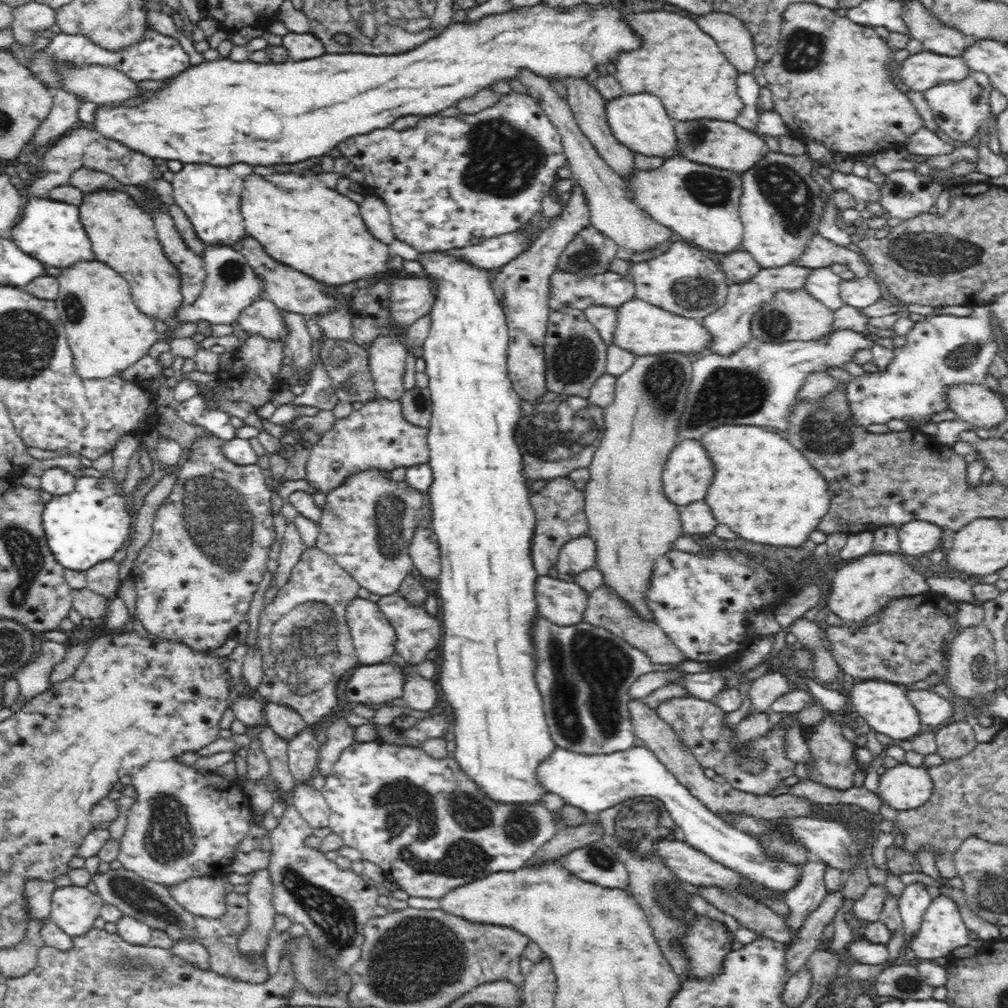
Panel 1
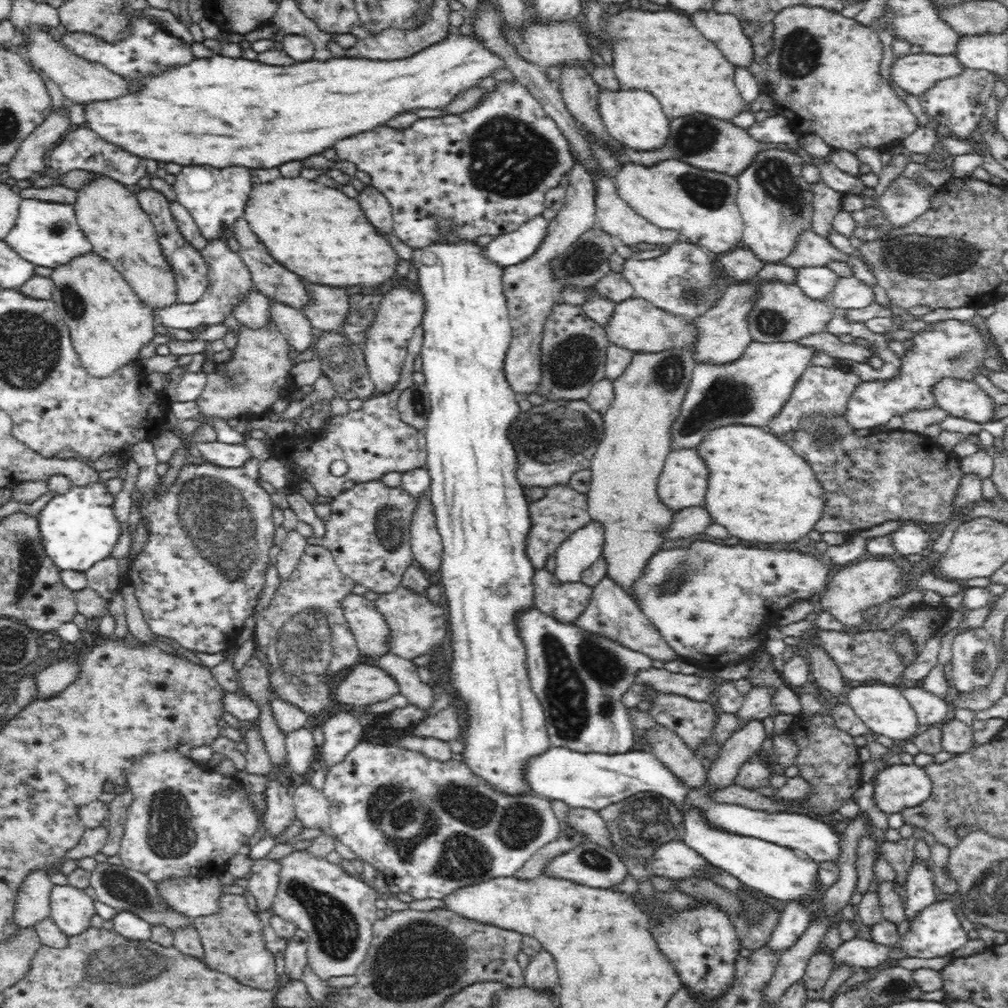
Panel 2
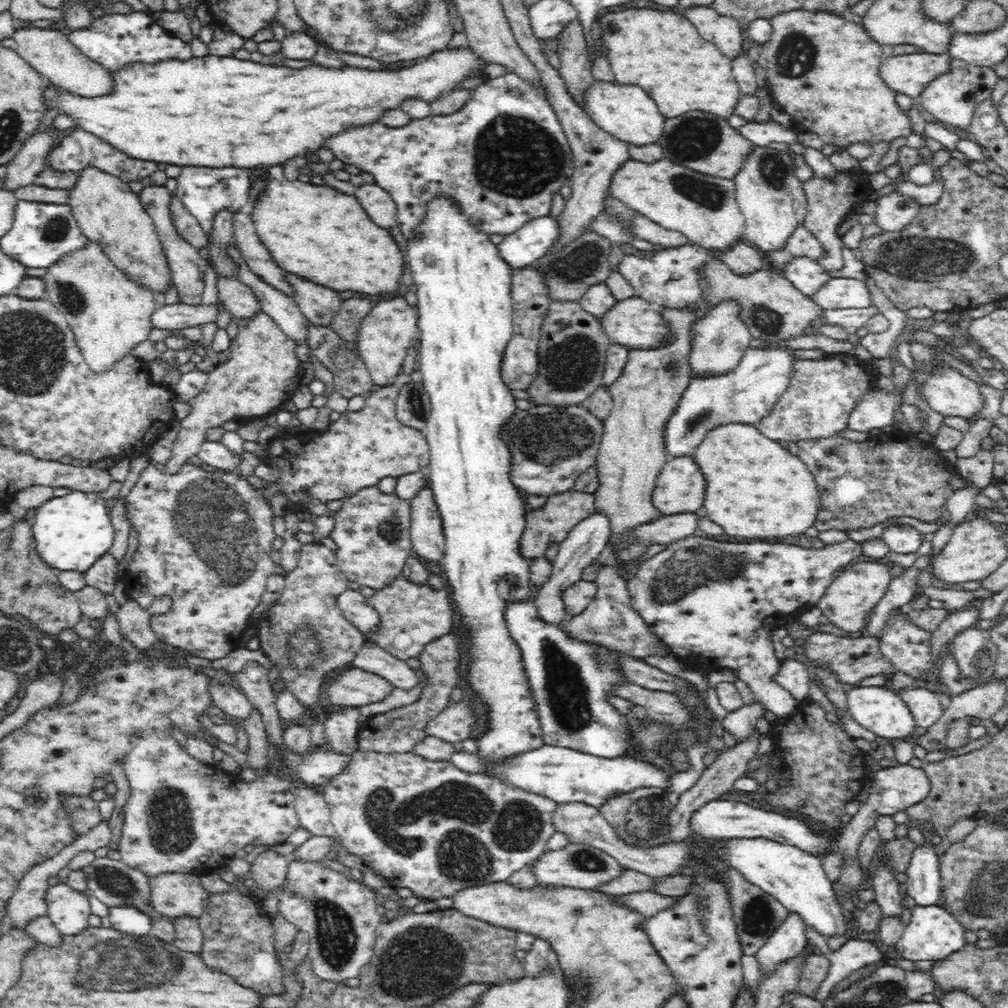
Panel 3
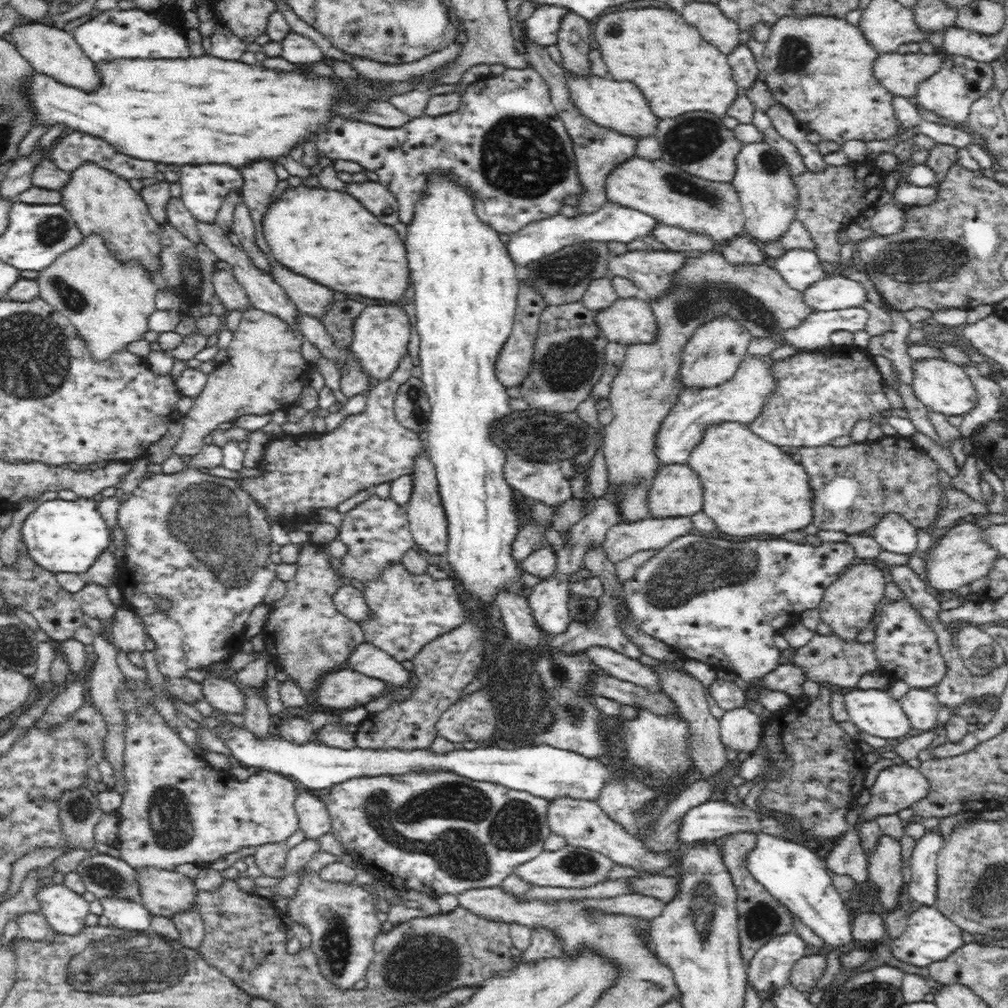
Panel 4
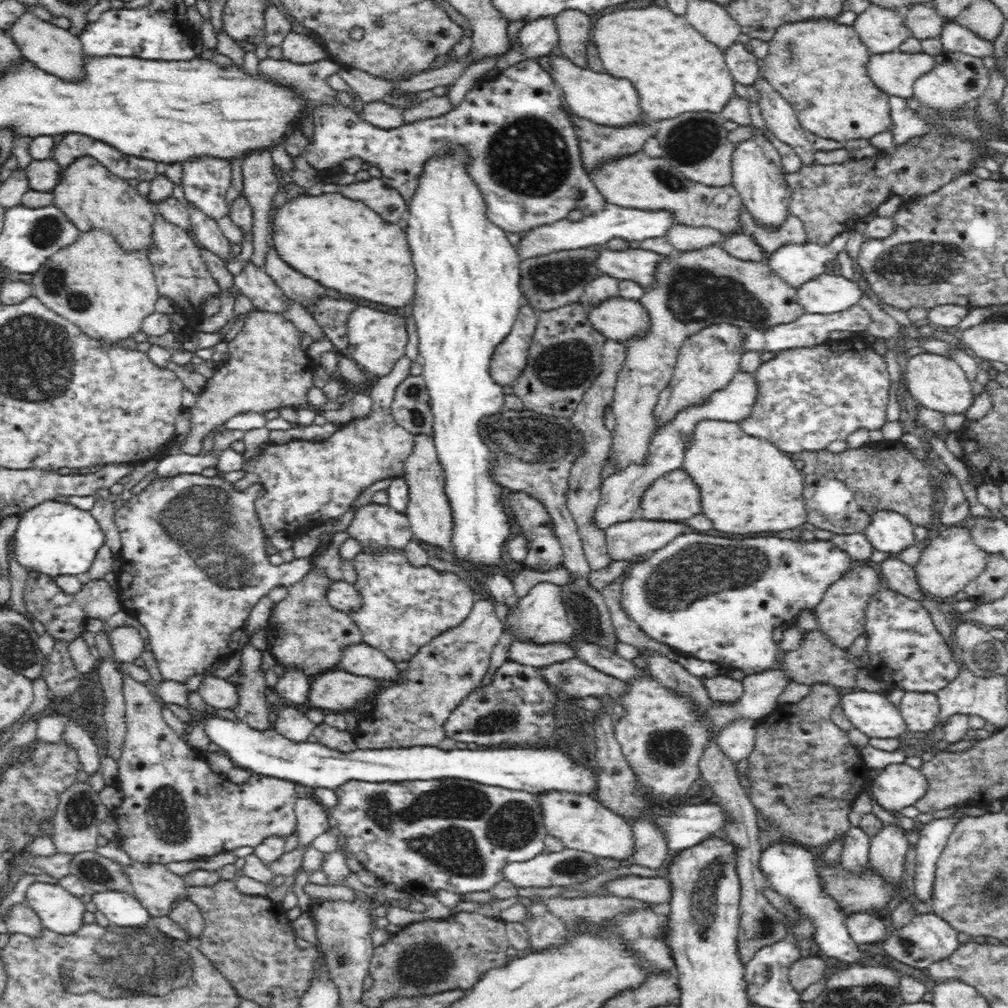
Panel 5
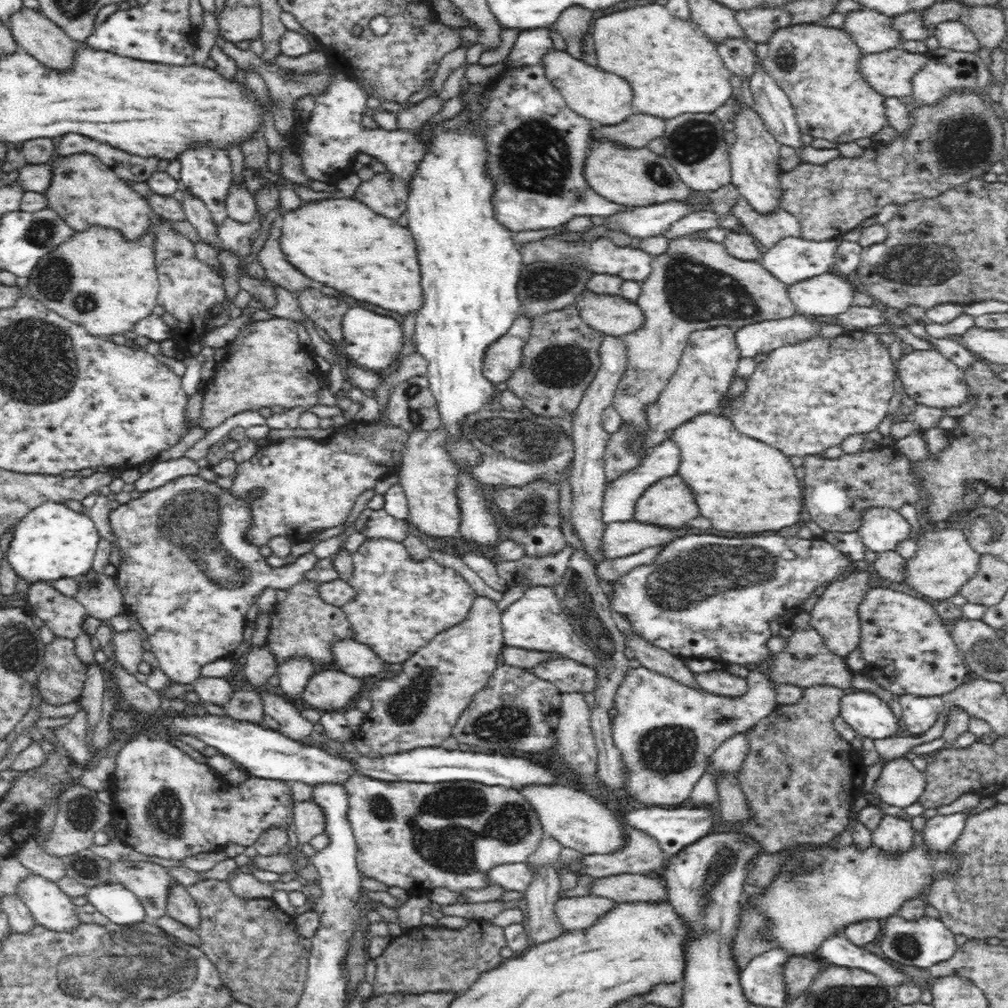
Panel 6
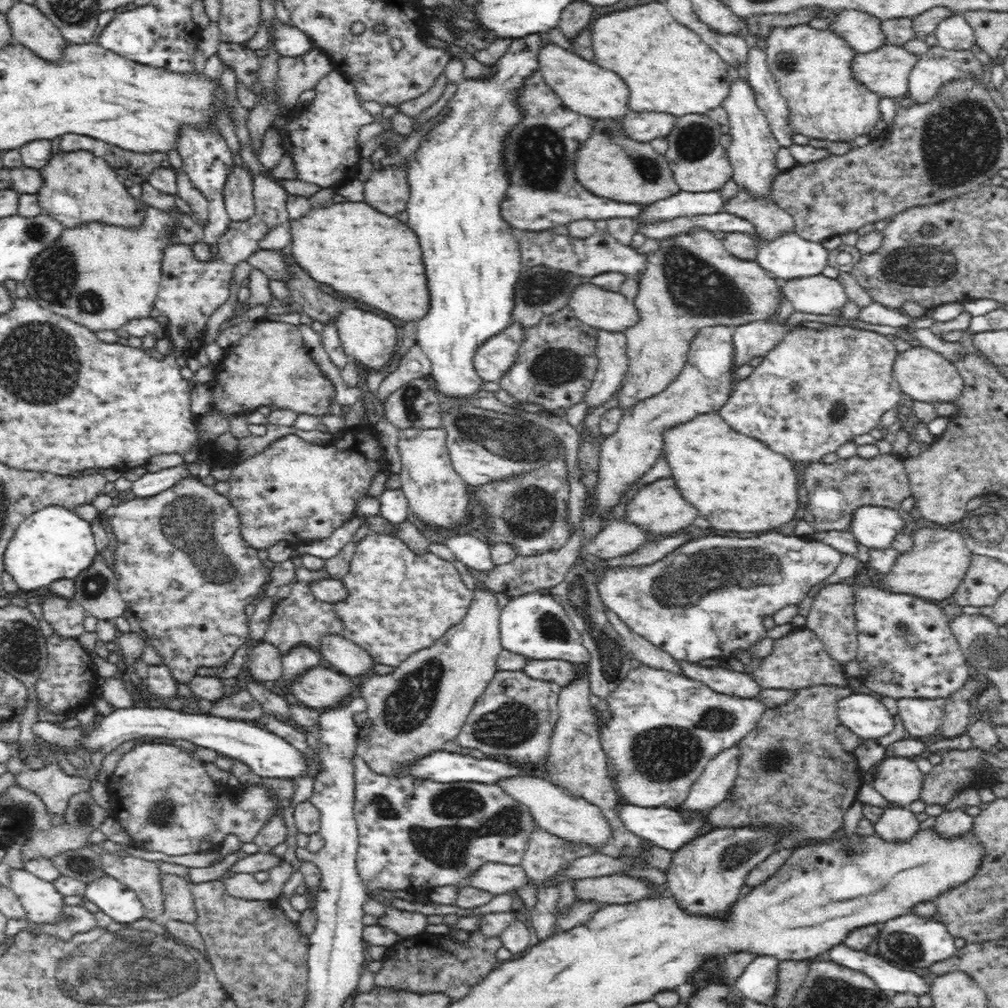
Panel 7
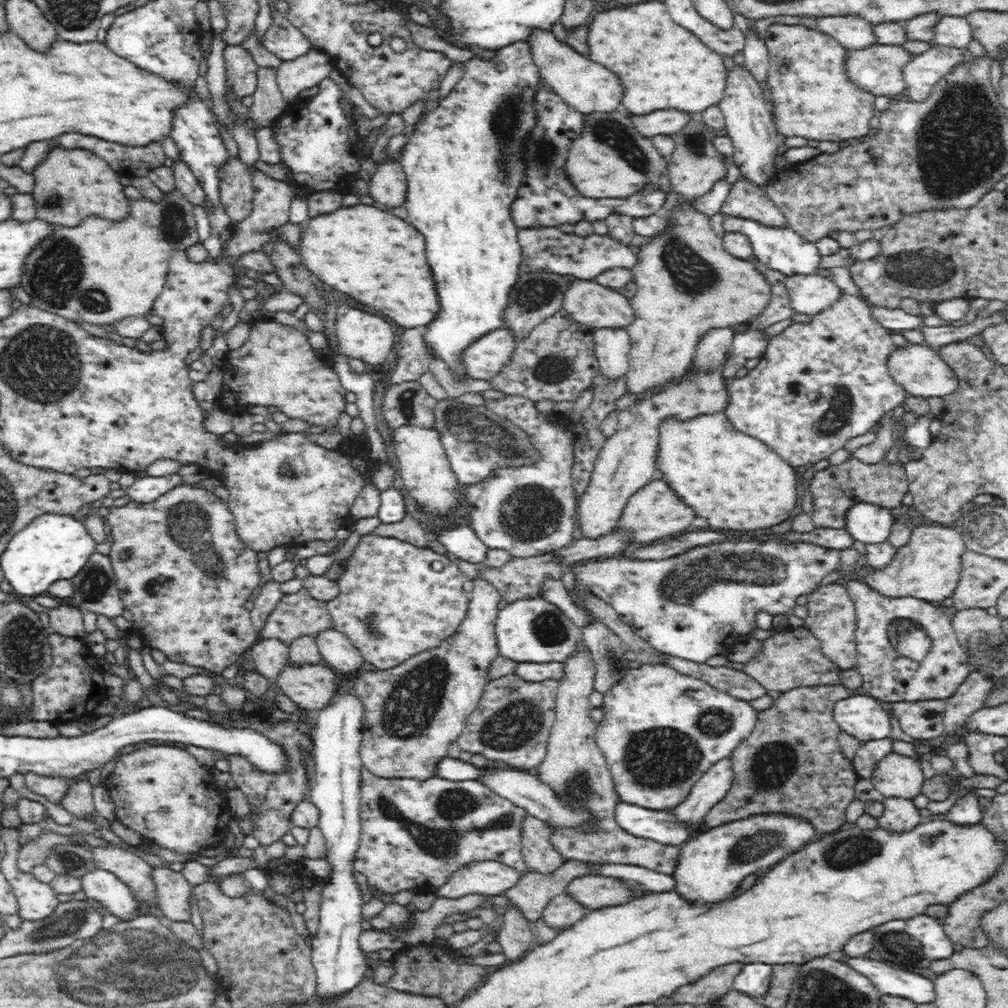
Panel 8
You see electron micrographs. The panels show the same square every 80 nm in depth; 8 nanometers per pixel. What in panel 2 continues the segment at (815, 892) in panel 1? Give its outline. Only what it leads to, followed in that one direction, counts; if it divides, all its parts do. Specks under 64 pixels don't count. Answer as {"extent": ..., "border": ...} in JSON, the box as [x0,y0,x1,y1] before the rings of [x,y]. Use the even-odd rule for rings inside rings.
{"extent":[767,901,810,952],"border":[[[789,901],[780,913],[779,922],[774,927],[771,939],[767,943],[771,950],[782,952],[808,928],[810,913],[799,902]]]}

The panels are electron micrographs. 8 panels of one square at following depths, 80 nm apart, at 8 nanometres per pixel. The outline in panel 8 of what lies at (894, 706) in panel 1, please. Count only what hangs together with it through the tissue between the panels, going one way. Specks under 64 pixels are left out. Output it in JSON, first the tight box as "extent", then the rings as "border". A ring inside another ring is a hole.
{"extent":[833,694,890,743],"border":[[[852,694],[836,701],[833,717],[841,733],[856,738],[860,743],[890,739],[890,714],[880,701],[870,695]]]}

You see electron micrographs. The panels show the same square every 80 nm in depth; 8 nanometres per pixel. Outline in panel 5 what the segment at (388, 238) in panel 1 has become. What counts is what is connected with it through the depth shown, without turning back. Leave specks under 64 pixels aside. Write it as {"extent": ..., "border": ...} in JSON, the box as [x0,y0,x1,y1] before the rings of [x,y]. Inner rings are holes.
{"extent":[338,177,408,223],"border":[[[382,177],[355,182],[352,186],[338,186],[338,190],[346,198],[362,201],[388,222],[397,223],[408,213],[403,195],[396,188],[389,188]]]}

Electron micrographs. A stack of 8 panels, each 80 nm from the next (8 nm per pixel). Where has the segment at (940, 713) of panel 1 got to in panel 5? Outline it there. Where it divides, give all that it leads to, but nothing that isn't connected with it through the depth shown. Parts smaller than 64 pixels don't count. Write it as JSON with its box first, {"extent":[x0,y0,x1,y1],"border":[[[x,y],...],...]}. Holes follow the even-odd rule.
{"extent":[898,692,939,732],"border":[[[906,692],[898,706],[906,729],[910,732],[932,732],[939,719],[939,702],[935,694]]]}

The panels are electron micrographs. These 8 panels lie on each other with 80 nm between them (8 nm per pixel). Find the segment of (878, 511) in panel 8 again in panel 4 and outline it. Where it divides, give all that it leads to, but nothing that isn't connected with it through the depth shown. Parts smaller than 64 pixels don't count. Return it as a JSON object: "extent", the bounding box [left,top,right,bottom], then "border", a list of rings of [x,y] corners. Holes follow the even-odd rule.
{"extent":[873,513,918,554],"border":[[[888,513],[873,529],[874,540],[883,550],[896,552],[896,554],[916,553],[918,548],[917,528],[902,515]]]}

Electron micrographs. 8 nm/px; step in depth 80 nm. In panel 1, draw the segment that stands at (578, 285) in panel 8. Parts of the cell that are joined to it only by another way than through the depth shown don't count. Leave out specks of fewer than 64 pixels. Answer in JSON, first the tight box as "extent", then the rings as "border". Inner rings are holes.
{"extent":[613,298,710,359],"border":[[[634,298],[617,308],[613,344],[633,352],[638,358],[680,353],[694,359],[706,353],[708,338],[710,332],[703,326],[702,321],[678,316],[639,298]]]}

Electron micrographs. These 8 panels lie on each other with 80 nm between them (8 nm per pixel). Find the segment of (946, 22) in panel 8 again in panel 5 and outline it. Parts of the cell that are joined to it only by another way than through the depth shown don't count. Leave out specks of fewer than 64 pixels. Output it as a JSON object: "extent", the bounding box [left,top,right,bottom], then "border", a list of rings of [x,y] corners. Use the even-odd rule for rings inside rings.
{"extent":[940,20,993,57],"border":[[[955,20],[948,21],[940,31],[940,42],[944,49],[952,52],[991,57],[993,45],[983,41],[977,34],[958,24]]]}

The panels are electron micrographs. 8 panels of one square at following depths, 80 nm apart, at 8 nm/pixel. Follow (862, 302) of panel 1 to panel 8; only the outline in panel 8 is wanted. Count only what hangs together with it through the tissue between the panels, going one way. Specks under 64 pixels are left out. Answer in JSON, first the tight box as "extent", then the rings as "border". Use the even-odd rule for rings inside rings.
{"extent":[785,273,842,315],"border":[[[816,273],[787,277],[785,287],[793,310],[809,315],[822,312],[842,294],[835,282]]]}

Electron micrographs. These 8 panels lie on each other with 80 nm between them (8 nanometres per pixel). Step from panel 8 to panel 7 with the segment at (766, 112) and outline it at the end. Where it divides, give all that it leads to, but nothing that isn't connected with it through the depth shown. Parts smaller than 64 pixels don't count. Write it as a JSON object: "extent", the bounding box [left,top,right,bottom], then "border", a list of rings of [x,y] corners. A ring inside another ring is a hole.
{"extent":[721,77,781,197],"border":[[[740,77],[730,81],[729,93],[722,101],[721,107],[726,111],[729,119],[732,143],[727,150],[727,156],[736,183],[740,188],[748,188],[753,196],[770,197],[770,186],[776,175],[781,172],[776,165],[777,154],[781,147],[774,137],[769,119],[756,102],[756,93],[750,81]]]}

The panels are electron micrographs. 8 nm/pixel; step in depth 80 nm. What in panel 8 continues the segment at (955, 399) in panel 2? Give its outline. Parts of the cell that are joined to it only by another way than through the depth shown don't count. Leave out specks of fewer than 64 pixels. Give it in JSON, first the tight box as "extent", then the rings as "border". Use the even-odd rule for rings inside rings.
{"extent":[886,343,958,399],"border":[[[909,343],[908,346],[894,348],[888,353],[886,366],[894,382],[903,386],[906,393],[924,399],[952,394],[958,384],[954,371],[928,345]]]}

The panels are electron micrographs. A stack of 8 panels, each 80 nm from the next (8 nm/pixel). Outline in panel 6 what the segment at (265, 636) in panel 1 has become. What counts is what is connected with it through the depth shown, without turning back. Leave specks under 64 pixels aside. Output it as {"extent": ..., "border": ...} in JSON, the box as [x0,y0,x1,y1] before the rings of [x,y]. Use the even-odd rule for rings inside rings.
{"extent":[267,579,354,665],"border":[[[306,579],[297,582],[287,591],[288,596],[282,602],[278,602],[271,612],[270,633],[267,635],[267,645],[272,653],[277,657],[280,664],[288,658],[300,658],[300,656],[308,656],[315,661],[315,665],[326,665],[332,663],[332,655],[330,646],[336,640],[353,639],[354,634],[351,633],[350,623],[347,622],[346,615],[338,606],[330,605],[318,597],[318,582]]]}

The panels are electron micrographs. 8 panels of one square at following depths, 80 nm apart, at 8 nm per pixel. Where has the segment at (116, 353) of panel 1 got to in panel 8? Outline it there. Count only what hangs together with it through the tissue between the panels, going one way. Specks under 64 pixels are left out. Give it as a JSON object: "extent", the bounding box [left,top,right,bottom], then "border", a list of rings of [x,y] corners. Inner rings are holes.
{"extent":[21,188,199,325],"border":[[[178,188],[163,192],[162,200],[148,198],[129,200],[129,210],[124,219],[111,221],[98,215],[87,216],[73,227],[55,225],[24,260],[21,285],[31,298],[31,306],[58,314],[74,322],[96,325],[112,324],[126,317],[145,317],[154,301],[164,290],[168,276],[169,260],[175,253],[185,252],[199,241],[194,221],[194,202]]]}

